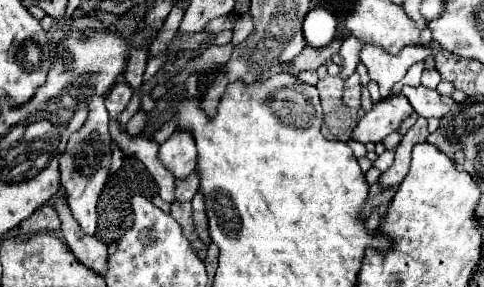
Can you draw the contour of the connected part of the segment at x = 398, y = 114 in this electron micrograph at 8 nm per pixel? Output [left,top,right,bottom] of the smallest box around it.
[352,95,412,143]

